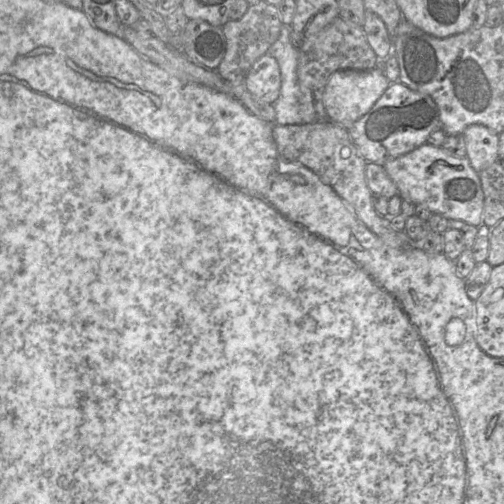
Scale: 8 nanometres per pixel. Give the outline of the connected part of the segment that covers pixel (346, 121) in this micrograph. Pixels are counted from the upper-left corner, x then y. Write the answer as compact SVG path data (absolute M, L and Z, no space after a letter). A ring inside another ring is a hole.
M381 67L370 70L337 70L333 72L324 89L323 104L330 121L349 129L367 113L391 84Z

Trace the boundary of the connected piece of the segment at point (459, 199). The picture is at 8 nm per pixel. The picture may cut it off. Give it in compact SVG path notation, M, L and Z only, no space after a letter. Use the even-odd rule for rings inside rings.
M424 143L406 154L386 161L383 167L396 184L402 199L415 205L423 205L432 213L447 219L457 219L476 227L483 224L484 194L481 181L479 173L474 170L467 157L454 157L442 147Z

